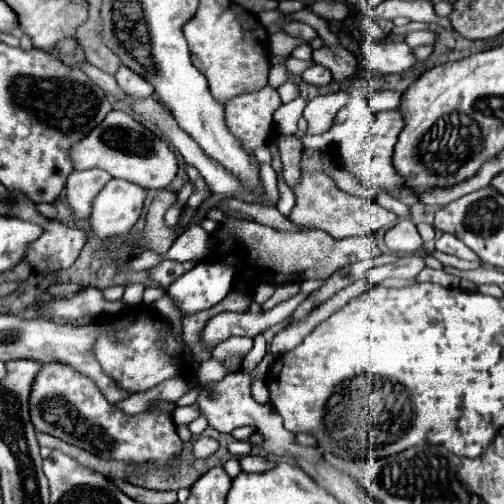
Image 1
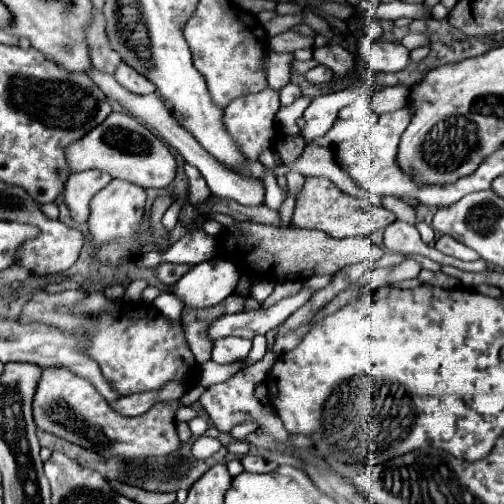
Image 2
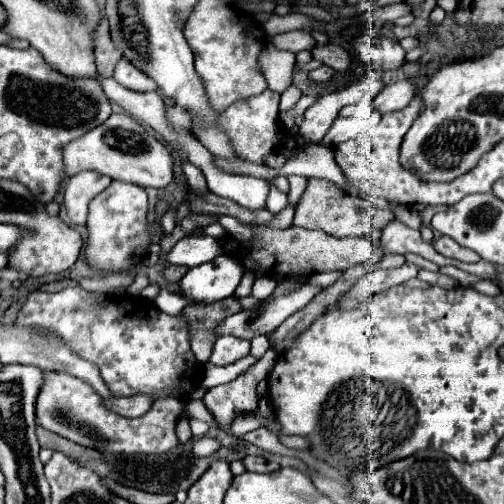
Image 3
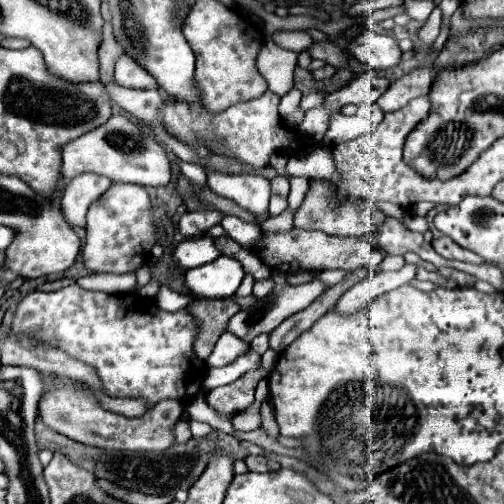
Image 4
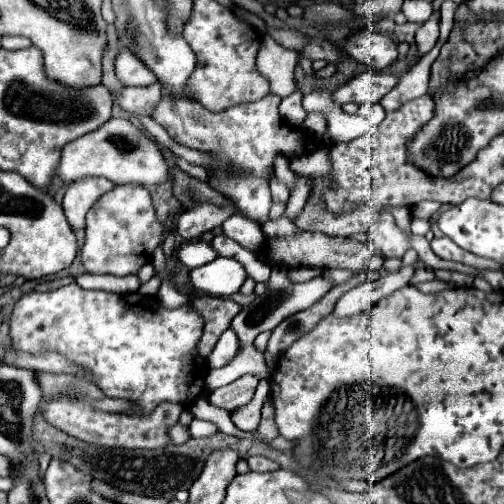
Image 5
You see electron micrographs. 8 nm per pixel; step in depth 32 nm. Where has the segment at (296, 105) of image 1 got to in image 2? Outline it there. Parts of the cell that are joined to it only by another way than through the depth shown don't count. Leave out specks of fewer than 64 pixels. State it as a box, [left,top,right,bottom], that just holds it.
[276,96,311,136]

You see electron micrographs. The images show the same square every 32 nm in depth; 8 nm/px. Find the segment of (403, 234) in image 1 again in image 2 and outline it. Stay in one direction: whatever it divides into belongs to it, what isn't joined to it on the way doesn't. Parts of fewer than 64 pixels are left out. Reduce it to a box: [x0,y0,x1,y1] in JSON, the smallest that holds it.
[384,222,486,270]

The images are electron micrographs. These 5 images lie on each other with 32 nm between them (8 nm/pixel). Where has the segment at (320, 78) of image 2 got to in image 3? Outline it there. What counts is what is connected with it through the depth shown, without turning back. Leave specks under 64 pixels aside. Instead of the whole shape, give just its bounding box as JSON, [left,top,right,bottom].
[308,66,334,82]

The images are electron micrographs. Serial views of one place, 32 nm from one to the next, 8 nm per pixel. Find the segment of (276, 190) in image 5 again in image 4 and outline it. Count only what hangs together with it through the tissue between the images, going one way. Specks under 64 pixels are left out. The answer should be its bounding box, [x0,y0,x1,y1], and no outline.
[270,176,290,198]

